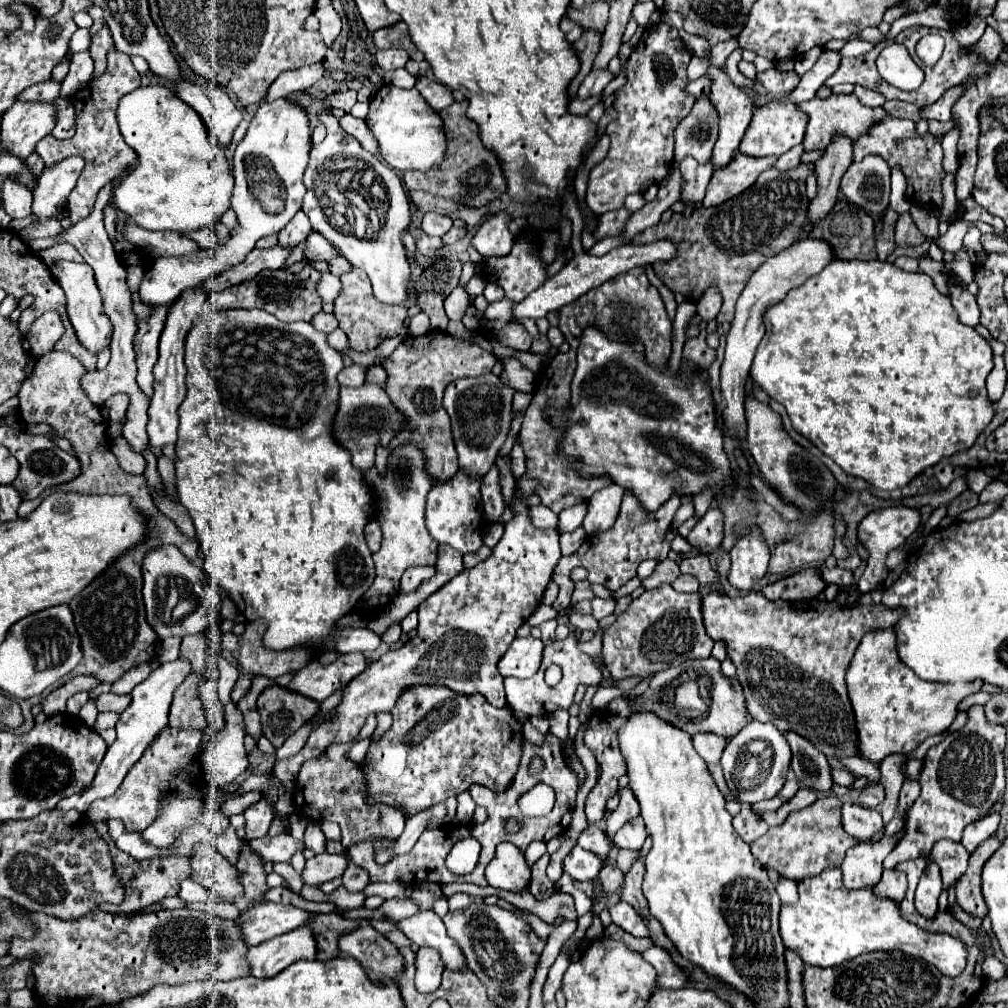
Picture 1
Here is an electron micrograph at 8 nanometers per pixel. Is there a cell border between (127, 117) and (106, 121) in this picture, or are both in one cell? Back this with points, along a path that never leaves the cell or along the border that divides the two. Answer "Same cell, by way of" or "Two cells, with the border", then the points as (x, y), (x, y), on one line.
Two cells, with the border (137, 156), (134, 149), (129, 148), (129, 145), (124, 141), (123, 135), (120, 133), (117, 110), (120, 99), (140, 86)

